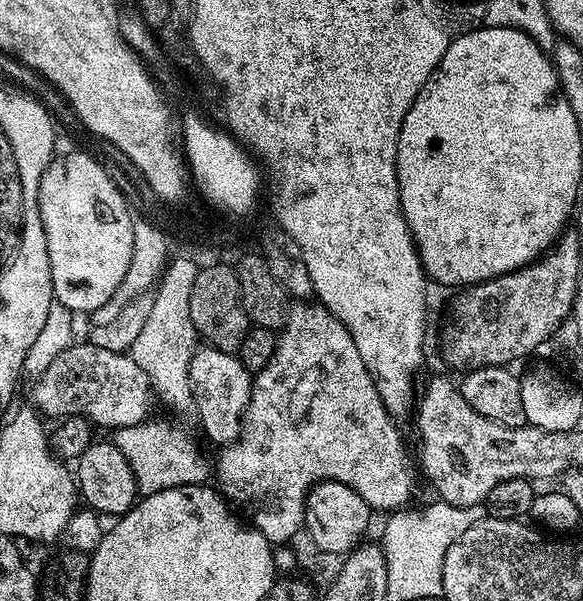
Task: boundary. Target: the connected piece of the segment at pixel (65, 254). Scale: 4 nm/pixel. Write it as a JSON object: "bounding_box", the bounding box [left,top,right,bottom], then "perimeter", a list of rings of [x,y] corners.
{"bounding_box":[38,150,134,314],"perimeter":[[[84,150],[55,157],[40,179],[38,206],[46,234],[46,250],[50,254],[50,278],[55,303],[66,306],[73,314],[91,314],[100,306],[105,306],[106,302],[114,299],[120,287],[125,287],[134,250],[134,216],[128,213],[128,204],[119,186],[112,181],[111,174],[94,157],[87,156]]]}

